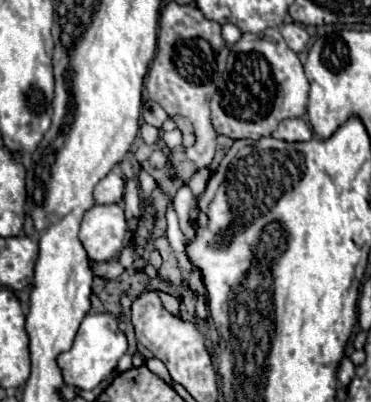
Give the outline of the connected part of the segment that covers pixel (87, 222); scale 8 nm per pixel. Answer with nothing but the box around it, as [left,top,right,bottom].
[79,205,127,261]

